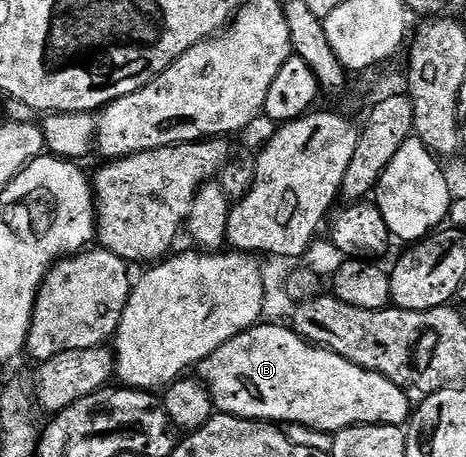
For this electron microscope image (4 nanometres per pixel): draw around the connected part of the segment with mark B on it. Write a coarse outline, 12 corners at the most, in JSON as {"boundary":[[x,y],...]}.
{"boundary":[[259,323],[196,366],[217,412],[333,435],[411,394]]}

